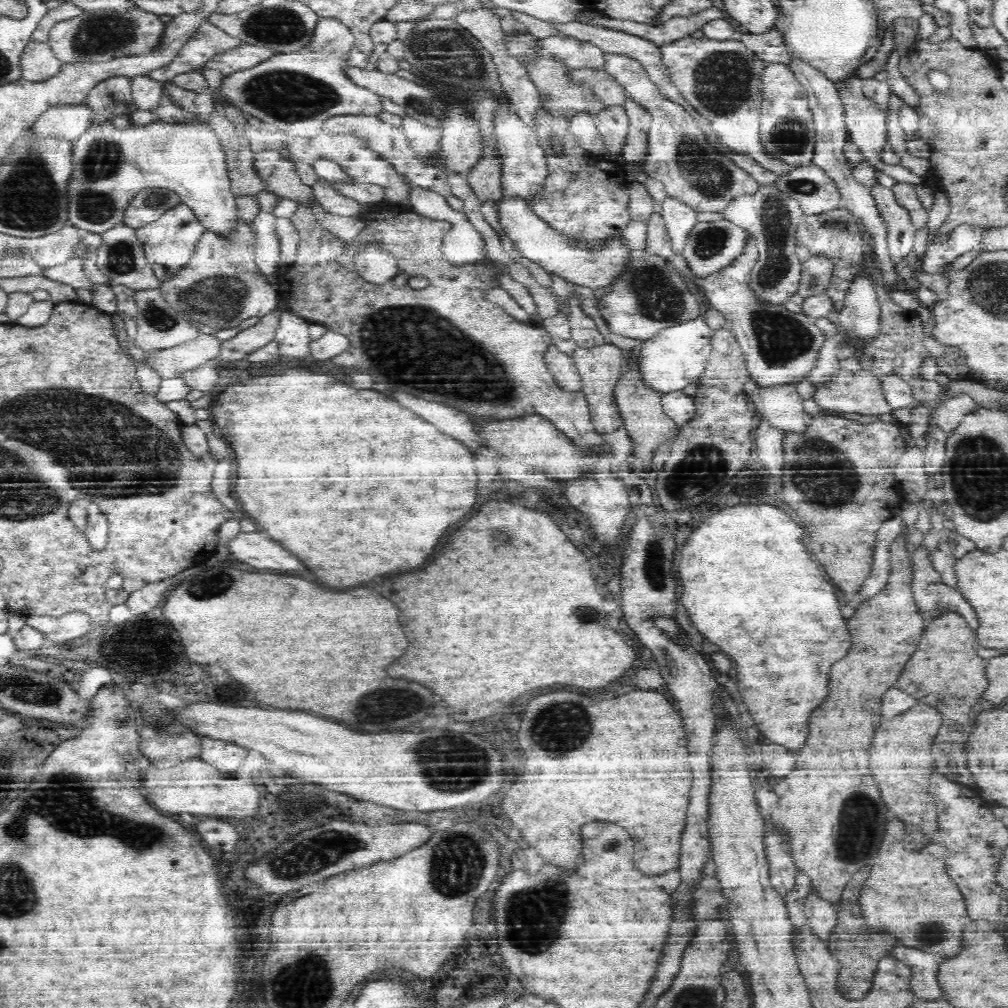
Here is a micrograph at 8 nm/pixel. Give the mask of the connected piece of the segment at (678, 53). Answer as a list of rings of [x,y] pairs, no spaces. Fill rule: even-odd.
[[[687,34],[678,40],[658,44],[656,47],[660,49],[662,62],[668,69],[672,83],[684,95],[686,102],[690,103],[696,111],[709,120],[710,128],[717,134],[718,140],[735,153],[747,154],[762,168],[774,173],[779,178],[796,172],[798,168],[805,167],[800,164],[784,162],[779,156],[774,156],[771,152],[768,152],[767,145],[763,144],[760,130],[761,108],[763,106],[761,75],[768,63],[762,60],[752,49],[749,49],[738,37],[716,40],[706,35],[702,38],[693,38],[691,34]]]

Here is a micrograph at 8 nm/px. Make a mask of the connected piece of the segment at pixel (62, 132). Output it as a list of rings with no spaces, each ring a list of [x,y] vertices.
[[[86,100],[76,104],[60,104],[50,107],[35,122],[35,132],[61,138],[78,138],[99,119],[95,110]]]

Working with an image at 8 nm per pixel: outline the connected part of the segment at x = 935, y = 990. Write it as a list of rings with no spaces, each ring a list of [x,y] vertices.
[[[896,946],[892,948],[892,957],[898,958],[912,969],[910,988],[916,1000],[938,1000],[942,998],[942,992],[936,984],[938,976],[938,960],[936,956],[924,954],[920,950],[908,948],[908,946]]]

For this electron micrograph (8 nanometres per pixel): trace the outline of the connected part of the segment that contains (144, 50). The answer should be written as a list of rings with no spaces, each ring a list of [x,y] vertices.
[[[138,7],[106,8],[96,12],[83,11],[80,16],[58,22],[49,34],[49,43],[56,56],[64,60],[109,61],[127,56],[146,56],[163,50],[166,43],[168,23],[162,22],[157,14],[146,12]]]

